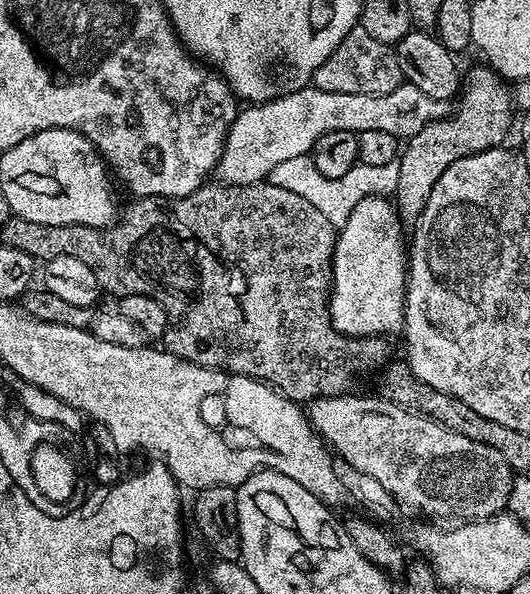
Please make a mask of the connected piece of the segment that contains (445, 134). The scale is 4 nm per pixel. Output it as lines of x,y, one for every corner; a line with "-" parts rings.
482,67
471,68
468,72
466,69
457,103
450,115
429,121
402,145
398,155
400,170
393,203
404,225
411,226
418,221
425,210
425,202
429,202
429,194
433,194
433,186
437,186
437,178
441,178
441,174
445,174
453,162
484,152
486,148
500,147
511,132
512,89
494,68

